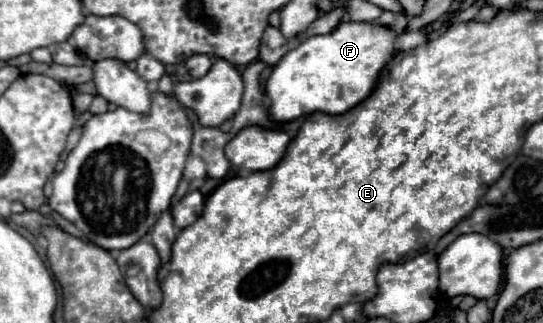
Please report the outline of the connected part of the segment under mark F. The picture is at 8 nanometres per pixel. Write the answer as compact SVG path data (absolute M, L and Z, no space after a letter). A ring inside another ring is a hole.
M345 20L333 32L301 40L287 52L265 84L267 100L271 100L271 118L289 122L305 114L345 114L363 102L379 84L381 70L395 56L397 34L393 28L375 22Z

